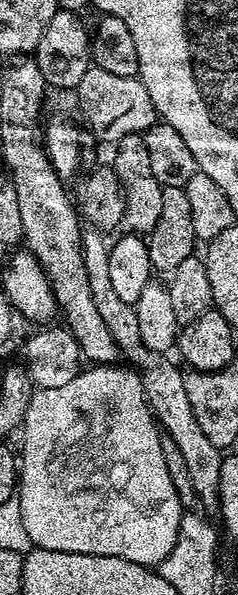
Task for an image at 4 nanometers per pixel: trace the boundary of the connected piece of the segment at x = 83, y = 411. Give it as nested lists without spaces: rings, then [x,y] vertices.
[[[90,366],[79,371],[72,382],[55,388],[38,388],[32,402],[22,420],[20,437],[20,479],[17,499],[20,502],[20,514],[24,517],[24,526],[28,529],[28,538],[35,548],[44,550],[64,550],[72,554],[96,554],[97,556],[115,556],[128,562],[159,566],[172,553],[176,546],[177,536],[181,530],[184,505],[176,494],[176,486],[172,484],[172,474],[168,474],[168,462],[164,462],[162,449],[163,433],[160,425],[150,411],[150,403],[146,401],[146,391],[142,385],[142,377],[133,367],[125,366]]]

